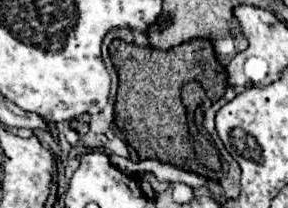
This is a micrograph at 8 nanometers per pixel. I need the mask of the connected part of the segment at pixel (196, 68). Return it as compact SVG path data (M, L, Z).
M114 39L110 43L110 59L120 77L114 105L114 123L118 129L122 129L126 141L138 151L140 159L156 159L204 175L208 179L218 179L216 171L210 171L196 159L188 139L186 109L180 101L180 89L188 81L198 81L210 97L220 97L220 93L226 93L228 75L226 69L218 63L212 43L208 39L192 39L162 51Z

